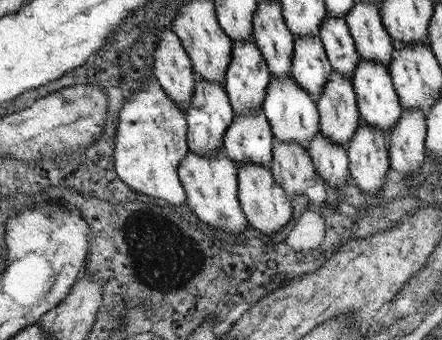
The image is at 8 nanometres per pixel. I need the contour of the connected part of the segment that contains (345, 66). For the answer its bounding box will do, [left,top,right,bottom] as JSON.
[318,16,360,80]

